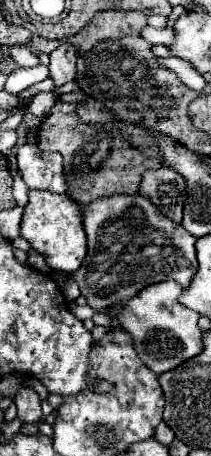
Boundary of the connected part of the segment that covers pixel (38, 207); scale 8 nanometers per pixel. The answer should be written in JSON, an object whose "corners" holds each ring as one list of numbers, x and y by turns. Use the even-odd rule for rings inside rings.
{"corners":[[32,190,28,192,28,198,28,206,22,214,20,236,28,240,28,244,46,258,52,270,66,274,76,272,86,256,86,232,82,226,82,210,66,194]]}

